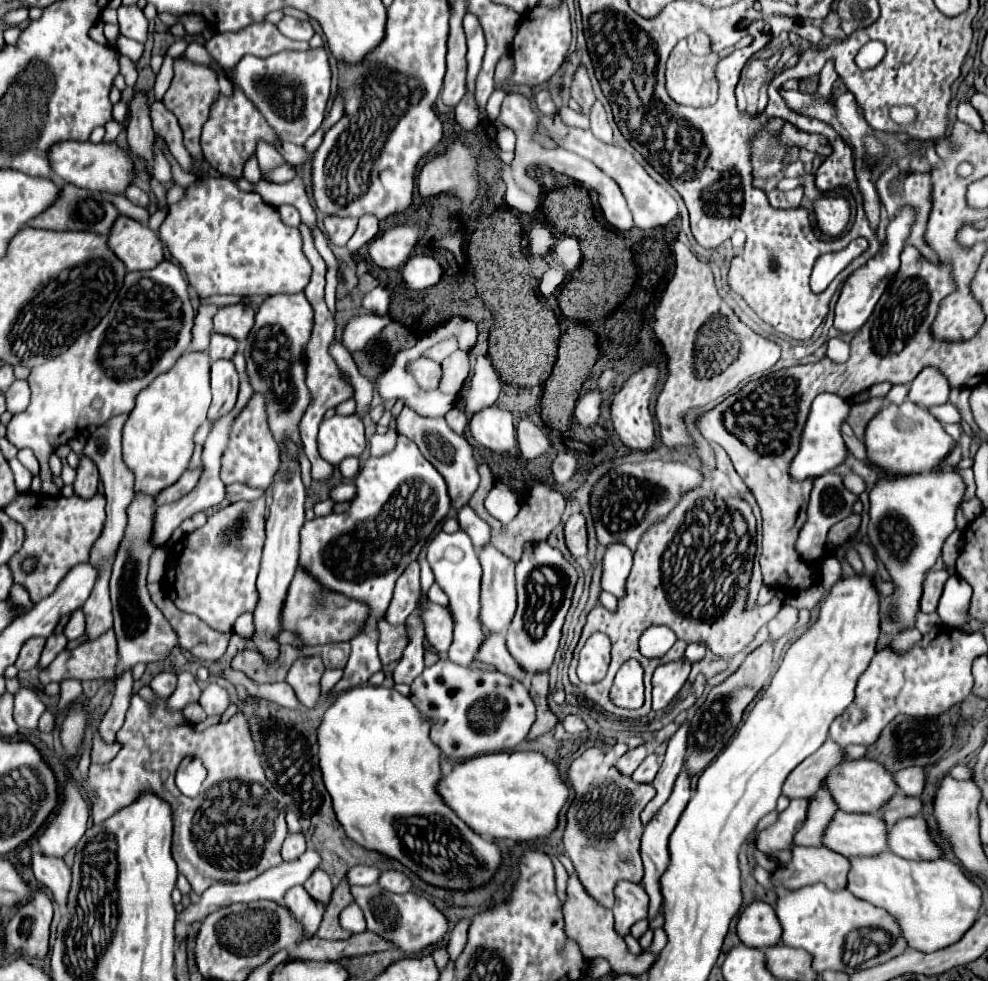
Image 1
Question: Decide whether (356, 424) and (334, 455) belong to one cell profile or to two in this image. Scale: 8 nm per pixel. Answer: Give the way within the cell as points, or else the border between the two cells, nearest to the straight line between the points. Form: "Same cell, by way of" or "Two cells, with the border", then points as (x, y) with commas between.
Same cell, by way of (340, 433)

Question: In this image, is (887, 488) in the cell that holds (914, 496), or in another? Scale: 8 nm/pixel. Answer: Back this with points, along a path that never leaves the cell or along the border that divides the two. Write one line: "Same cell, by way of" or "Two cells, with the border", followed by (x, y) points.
Same cell, by way of (900, 495)

